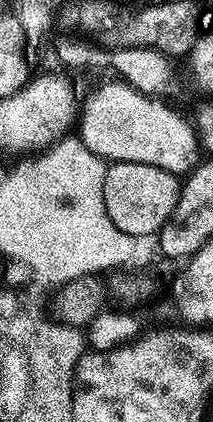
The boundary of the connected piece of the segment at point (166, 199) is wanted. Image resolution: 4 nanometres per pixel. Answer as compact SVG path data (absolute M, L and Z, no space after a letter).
M131 161L107 164L104 175L104 207L108 211L108 219L112 219L116 228L124 231L124 235L143 239L142 237L153 238L161 233L164 223L176 207L179 192L179 178L160 167Z

